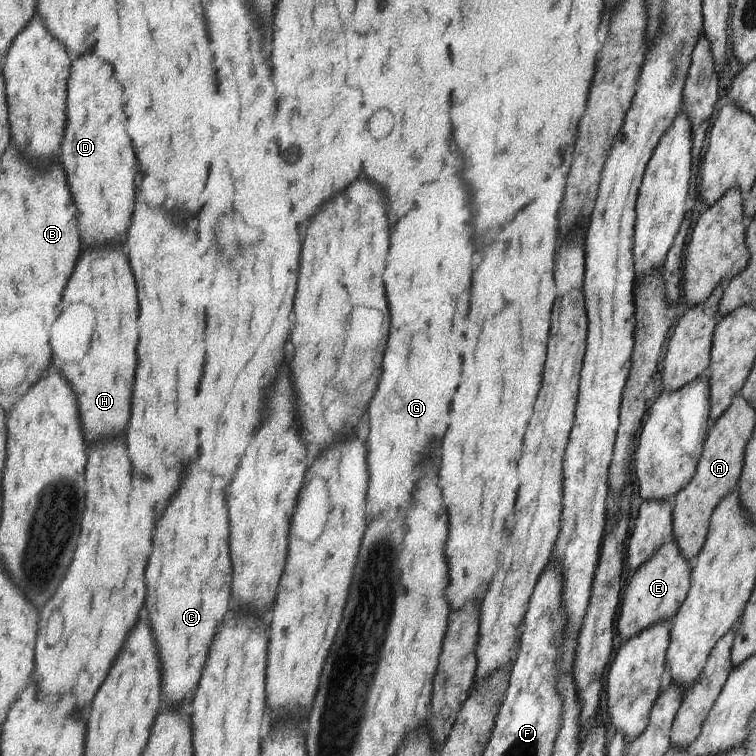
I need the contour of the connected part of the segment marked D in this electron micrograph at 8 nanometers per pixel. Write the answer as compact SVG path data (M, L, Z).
M85 54L72 61L70 74L69 100L67 100L67 134L63 138L63 166L67 178L71 178L71 192L81 208L81 234L89 234L93 240L85 240L91 246L95 240L127 240L127 230L131 226L131 216L135 210L135 178L139 174L139 162L135 156L133 140L127 132L129 118L123 104L123 86L115 78L113 66L99 58L97 54Z

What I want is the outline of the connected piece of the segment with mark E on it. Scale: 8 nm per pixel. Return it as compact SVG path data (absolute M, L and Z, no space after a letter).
M674 540L663 542L652 556L631 574L623 590L623 598L614 622L616 638L625 641L651 624L671 620L685 601L690 586L691 570L688 561L679 553Z

